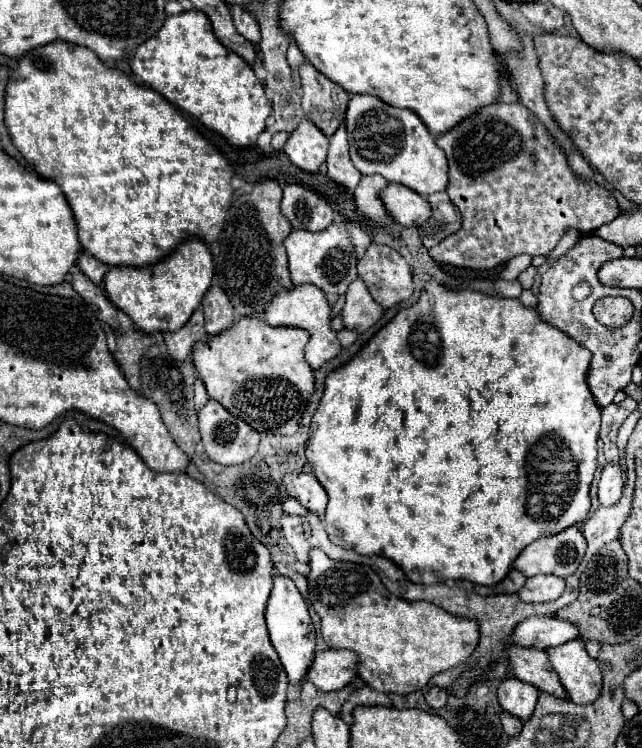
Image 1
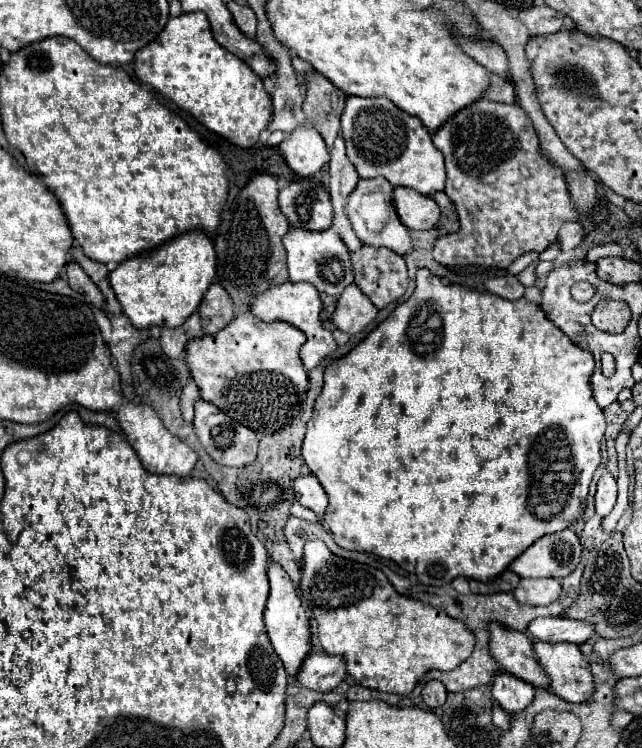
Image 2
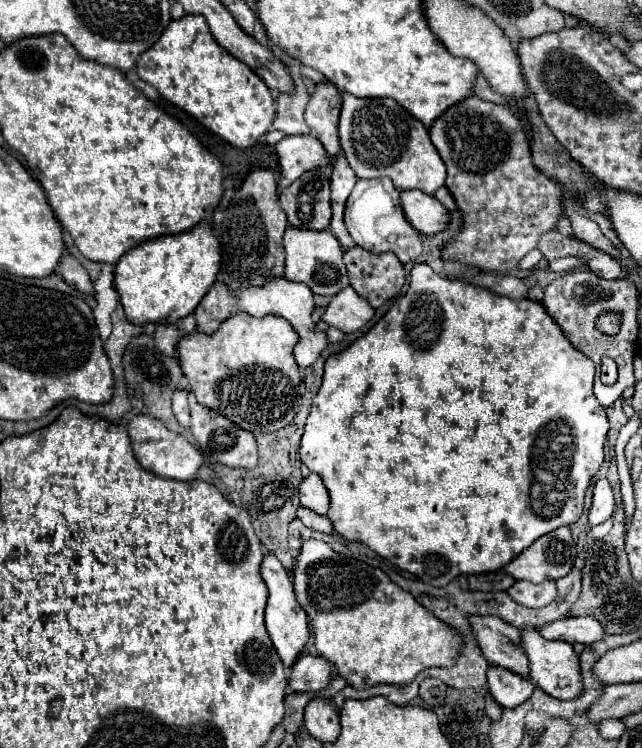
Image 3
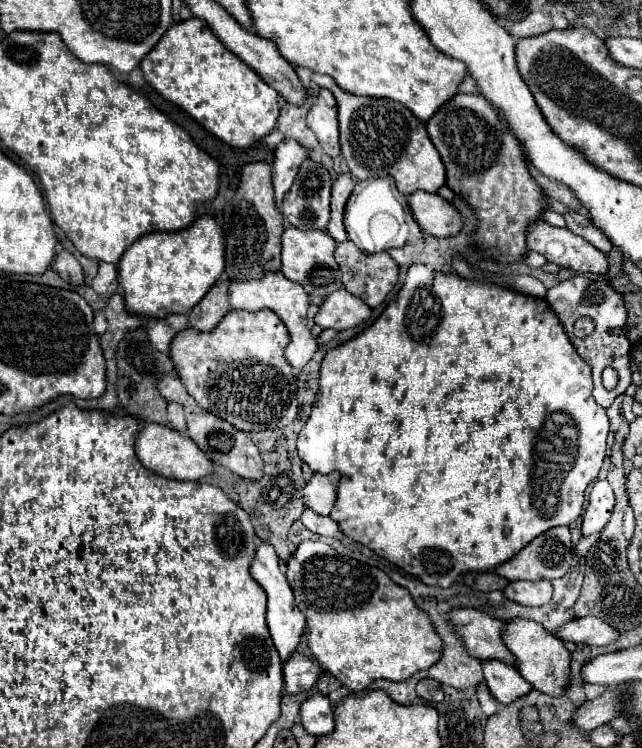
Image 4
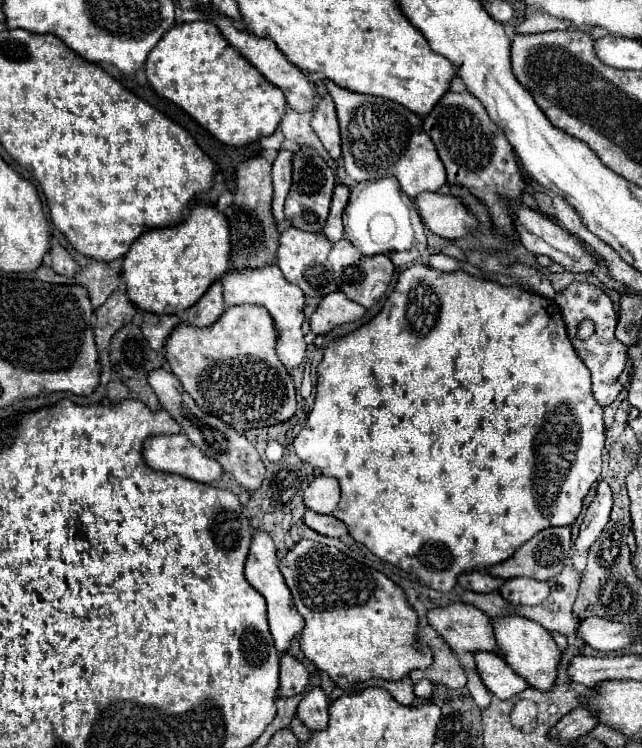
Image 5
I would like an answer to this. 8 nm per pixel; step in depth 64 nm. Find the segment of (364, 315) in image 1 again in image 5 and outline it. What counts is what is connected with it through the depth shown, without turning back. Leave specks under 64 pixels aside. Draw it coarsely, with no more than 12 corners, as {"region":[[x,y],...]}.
{"region":[[344,292],[324,296],[310,318],[314,334],[324,334],[366,314]]}

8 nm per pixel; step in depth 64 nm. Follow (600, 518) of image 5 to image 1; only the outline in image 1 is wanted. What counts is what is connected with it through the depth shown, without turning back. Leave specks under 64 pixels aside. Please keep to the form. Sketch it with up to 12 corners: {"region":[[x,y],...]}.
{"region":[[604,466],[598,490],[600,504],[616,504],[624,488],[622,466]]}

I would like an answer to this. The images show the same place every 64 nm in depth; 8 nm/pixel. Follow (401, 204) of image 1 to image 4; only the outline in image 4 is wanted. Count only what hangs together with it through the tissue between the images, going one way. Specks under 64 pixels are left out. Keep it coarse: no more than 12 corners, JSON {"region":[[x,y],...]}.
{"region":[[412,192],[410,212],[432,236],[454,236],[462,218],[438,194]]}

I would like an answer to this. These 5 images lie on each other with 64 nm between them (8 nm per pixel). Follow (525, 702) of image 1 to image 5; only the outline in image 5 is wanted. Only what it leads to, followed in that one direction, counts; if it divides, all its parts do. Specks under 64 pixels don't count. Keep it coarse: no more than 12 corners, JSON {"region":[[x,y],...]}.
{"region":[[482,652],[476,670],[500,700],[528,688],[502,656]]}

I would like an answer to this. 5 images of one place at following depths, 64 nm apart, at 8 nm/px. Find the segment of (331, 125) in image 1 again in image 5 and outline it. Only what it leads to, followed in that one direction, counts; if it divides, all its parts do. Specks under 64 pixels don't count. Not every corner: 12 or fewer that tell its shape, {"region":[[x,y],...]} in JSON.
{"region":[[330,94],[320,96],[312,130],[330,158],[340,158],[340,132]]}

